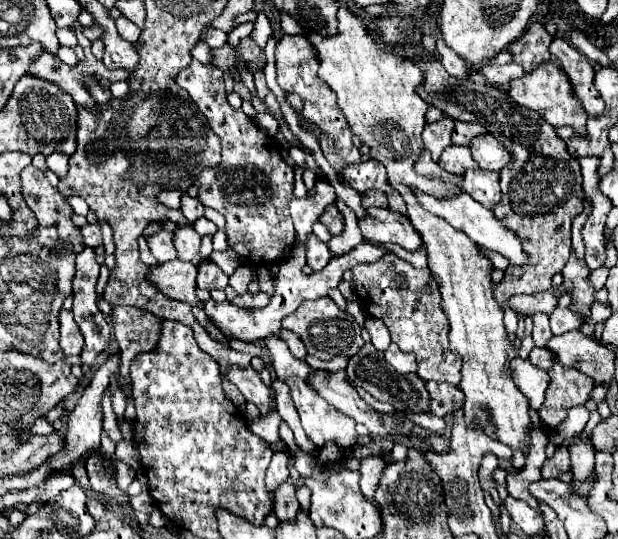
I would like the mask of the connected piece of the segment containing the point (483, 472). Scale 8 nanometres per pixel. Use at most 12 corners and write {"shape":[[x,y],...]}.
{"shape":[[486,453],[479,468],[483,491],[488,491],[500,508],[501,499],[492,474],[498,458]]}

